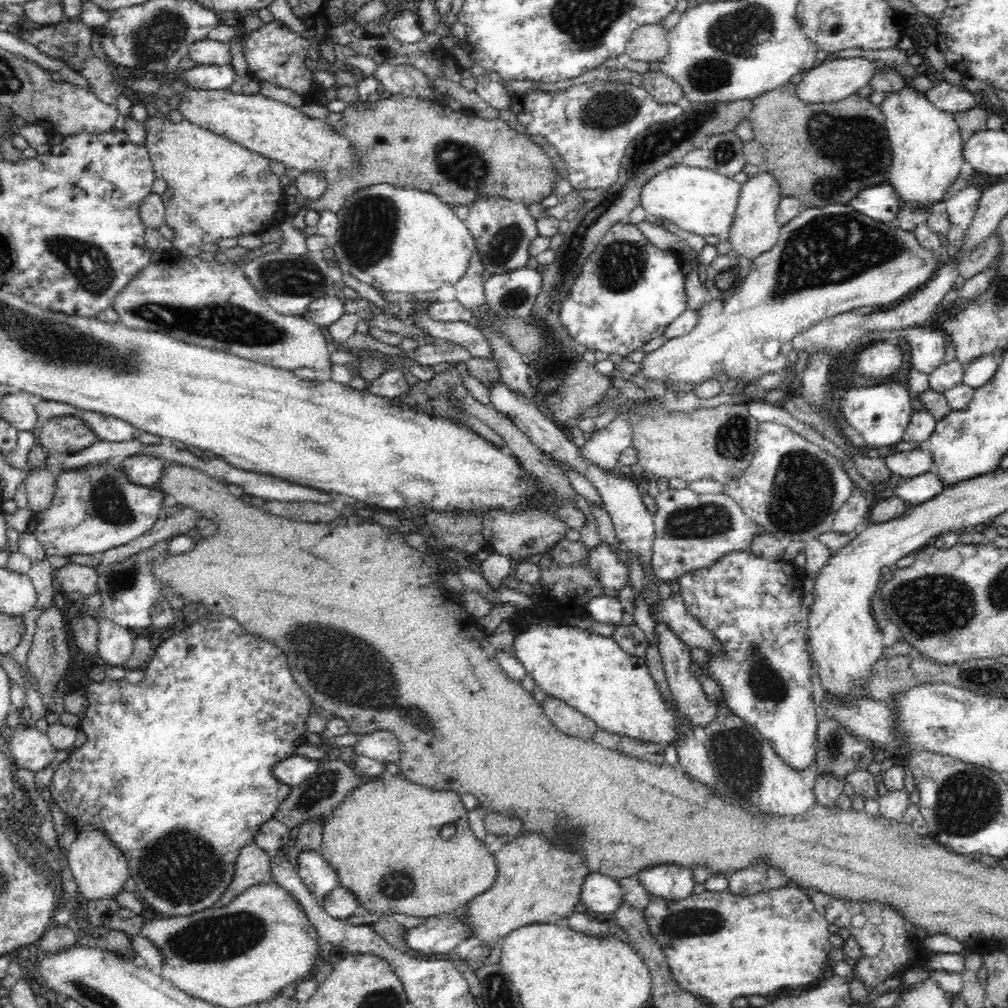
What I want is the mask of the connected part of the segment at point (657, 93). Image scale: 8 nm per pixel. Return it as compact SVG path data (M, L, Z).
M660 69L647 71L642 76L640 86L662 104L683 103L684 87L674 79L668 78Z

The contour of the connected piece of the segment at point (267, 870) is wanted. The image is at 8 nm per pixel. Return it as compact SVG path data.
M252 842L238 855L233 881L214 906L226 906L246 890L262 884L272 885L274 882L273 856Z

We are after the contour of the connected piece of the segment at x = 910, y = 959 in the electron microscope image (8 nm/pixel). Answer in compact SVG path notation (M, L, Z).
M802 886L802 891L813 898L814 908L830 925L837 926L844 935L854 937L861 946L861 956L855 959L853 978L864 983L866 991L880 987L892 975L900 976L902 970L924 968L926 948L922 941L914 936L914 927L892 908L883 908L880 904L865 904L858 901L843 901L816 893Z

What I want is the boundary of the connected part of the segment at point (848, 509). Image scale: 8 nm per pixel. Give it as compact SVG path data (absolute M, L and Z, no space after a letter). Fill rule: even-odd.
M859 488L848 502L836 514L832 530L839 533L852 533L862 529L869 522L870 506L867 504L863 491Z

